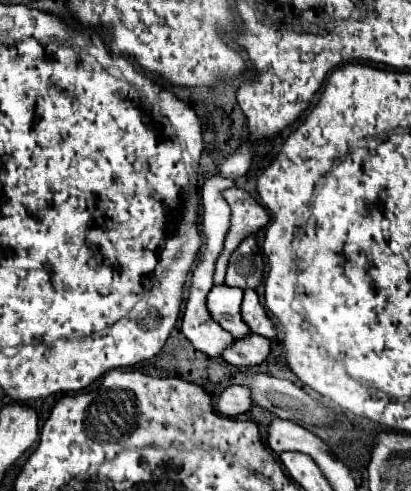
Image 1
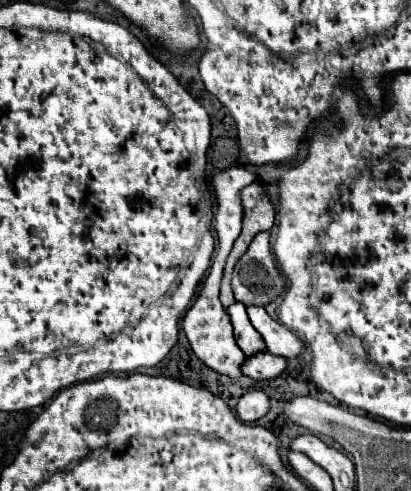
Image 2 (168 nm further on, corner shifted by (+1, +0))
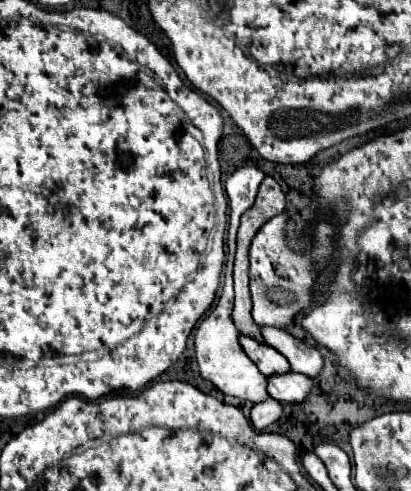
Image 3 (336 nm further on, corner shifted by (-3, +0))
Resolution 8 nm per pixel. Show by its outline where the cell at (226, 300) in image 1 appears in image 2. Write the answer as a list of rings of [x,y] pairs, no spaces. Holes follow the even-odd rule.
[[[236,302],[226,310],[228,310],[228,316],[230,316],[232,326],[234,326],[234,340],[242,348],[242,352],[250,358],[250,354],[260,354],[262,350],[266,350],[262,336],[254,330],[254,326],[248,320],[246,308],[240,302]]]

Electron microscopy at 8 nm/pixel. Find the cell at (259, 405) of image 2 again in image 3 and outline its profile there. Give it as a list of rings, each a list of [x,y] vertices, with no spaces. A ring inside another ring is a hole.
[[[266,398],[258,404],[254,404],[252,412],[250,412],[250,420],[256,430],[264,430],[266,426],[274,424],[280,416],[282,416],[282,406],[274,398]]]

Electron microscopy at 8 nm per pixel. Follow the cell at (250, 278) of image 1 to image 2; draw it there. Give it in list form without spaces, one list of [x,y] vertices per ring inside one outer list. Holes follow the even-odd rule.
[[[260,232],[234,268],[234,278],[232,278],[234,296],[244,306],[266,306],[284,292],[284,286],[286,286],[286,280],[280,274],[274,256],[270,252],[270,232]]]

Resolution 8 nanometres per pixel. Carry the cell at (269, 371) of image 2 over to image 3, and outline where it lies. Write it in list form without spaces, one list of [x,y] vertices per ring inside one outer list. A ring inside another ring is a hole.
[[[290,370],[284,374],[268,376],[266,388],[268,394],[278,402],[302,402],[312,388],[312,380],[300,372]]]

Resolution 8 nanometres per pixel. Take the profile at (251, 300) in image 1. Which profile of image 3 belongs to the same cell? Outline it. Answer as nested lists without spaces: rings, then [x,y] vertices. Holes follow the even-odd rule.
[[[260,326],[260,332],[266,344],[274,346],[290,362],[290,368],[294,372],[302,372],[310,378],[318,376],[318,372],[322,370],[322,354],[312,344],[294,338],[284,328]]]

